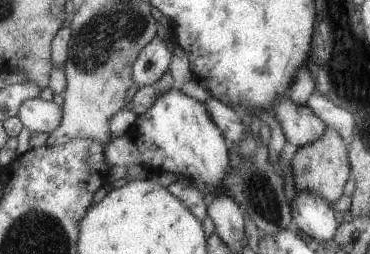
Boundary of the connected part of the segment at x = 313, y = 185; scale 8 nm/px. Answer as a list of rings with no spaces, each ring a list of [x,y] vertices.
[[[326,126],[324,133],[315,143],[297,147],[289,161],[295,192],[310,192],[328,202],[329,206],[339,200],[350,171],[347,145],[342,140],[335,129]]]

